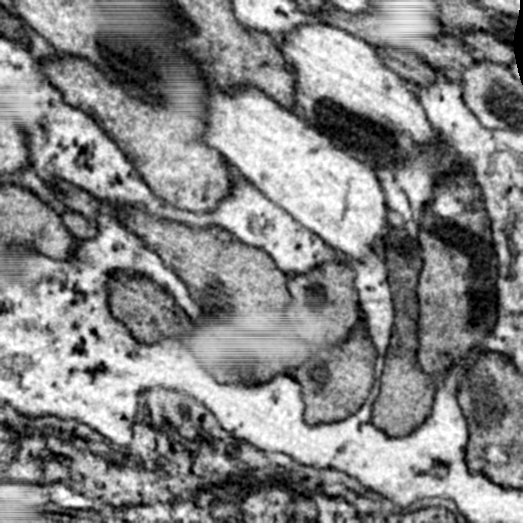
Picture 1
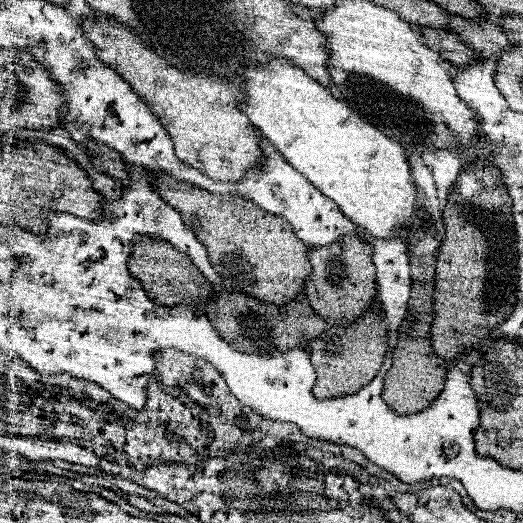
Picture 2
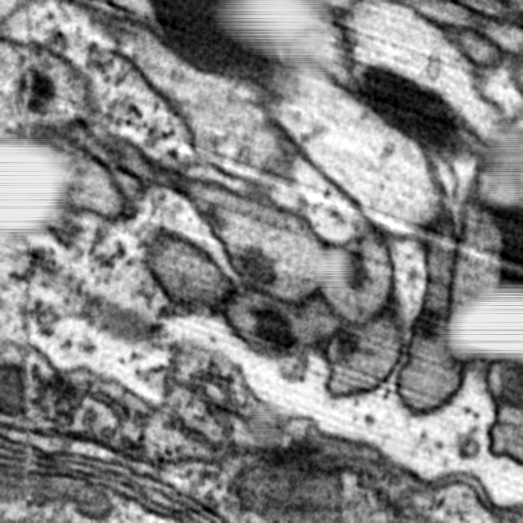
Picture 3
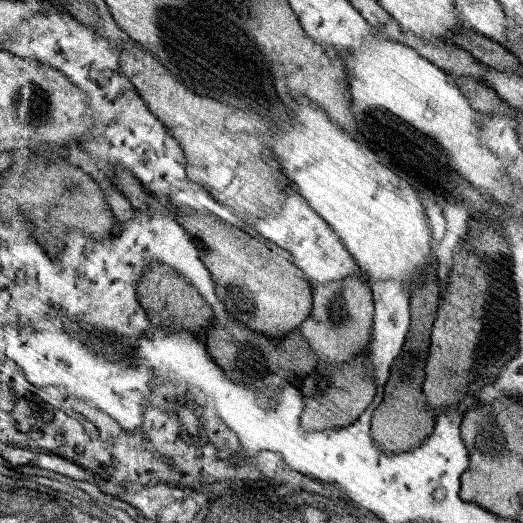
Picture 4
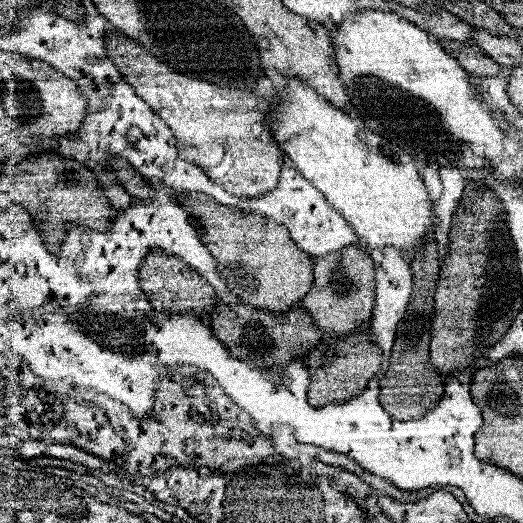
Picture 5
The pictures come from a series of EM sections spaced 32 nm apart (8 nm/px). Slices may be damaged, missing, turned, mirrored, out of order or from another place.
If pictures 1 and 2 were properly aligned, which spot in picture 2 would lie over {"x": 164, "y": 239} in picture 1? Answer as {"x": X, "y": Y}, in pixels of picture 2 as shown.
{"x": 186, "y": 201}

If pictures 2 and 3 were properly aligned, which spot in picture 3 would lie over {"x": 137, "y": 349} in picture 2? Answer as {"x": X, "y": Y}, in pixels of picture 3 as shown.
{"x": 154, "y": 344}

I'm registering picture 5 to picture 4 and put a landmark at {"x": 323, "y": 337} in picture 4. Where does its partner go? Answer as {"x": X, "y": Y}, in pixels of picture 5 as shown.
{"x": 326, "y": 307}

